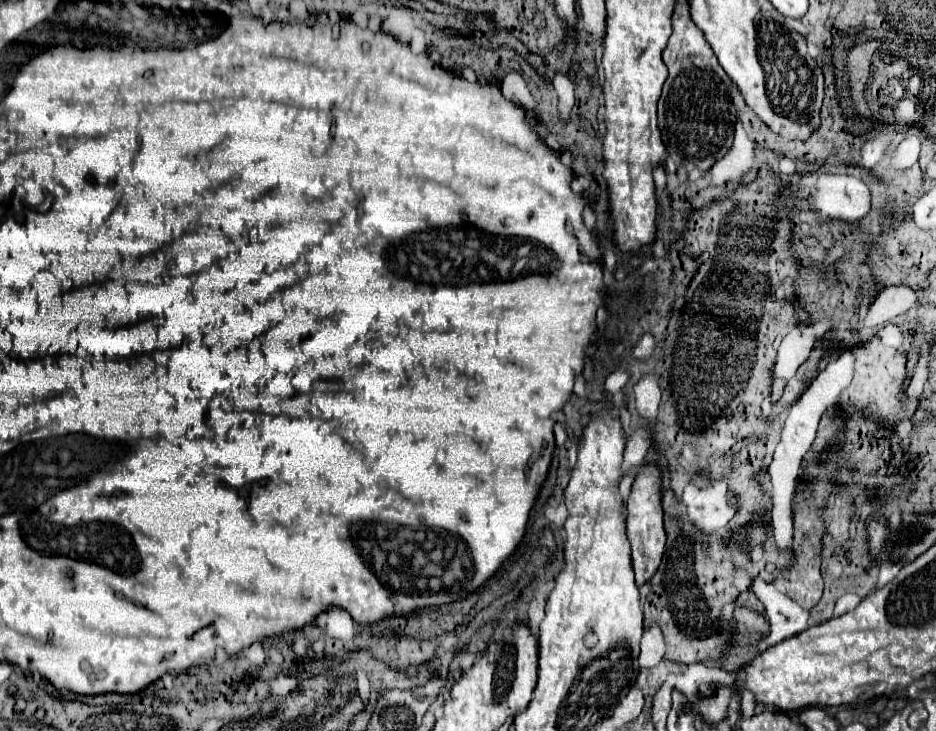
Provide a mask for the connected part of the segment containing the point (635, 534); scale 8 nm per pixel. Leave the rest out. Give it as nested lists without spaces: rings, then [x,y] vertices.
[[[649,465],[643,471],[639,471],[633,483],[633,491],[627,501],[627,539],[631,543],[631,563],[637,575],[637,585],[645,585],[657,571],[665,547],[663,511],[661,511],[661,475],[655,465]]]

